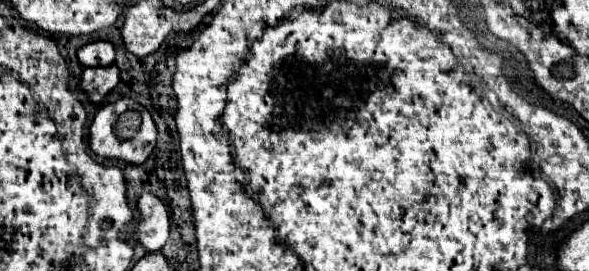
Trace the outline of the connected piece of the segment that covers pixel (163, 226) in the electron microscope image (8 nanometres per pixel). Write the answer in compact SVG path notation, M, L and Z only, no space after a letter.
M146 192L138 200L138 210L142 214L142 220L136 228L136 240L148 250L162 250L162 246L168 240L170 234L170 210L164 206L164 202Z

